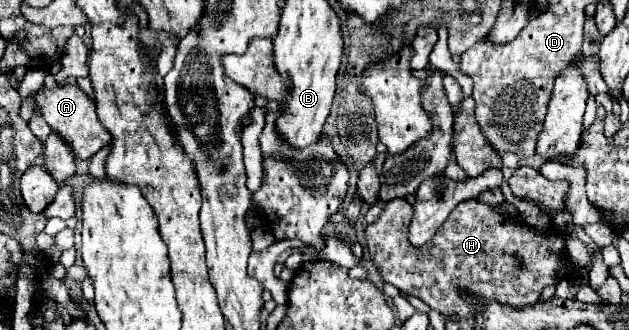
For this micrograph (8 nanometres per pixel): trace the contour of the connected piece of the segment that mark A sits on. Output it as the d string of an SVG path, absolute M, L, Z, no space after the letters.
M63 85L63 87L55 87L55 89L39 89L35 99L23 99L21 105L21 119L23 121L31 121L31 117L39 113L47 125L51 127L51 131L55 131L57 135L61 135L65 139L65 143L71 147L75 159L91 159L101 147L107 147L111 143L111 135L107 133L107 129L99 123L97 113L95 113L95 103L77 87L77 85Z

